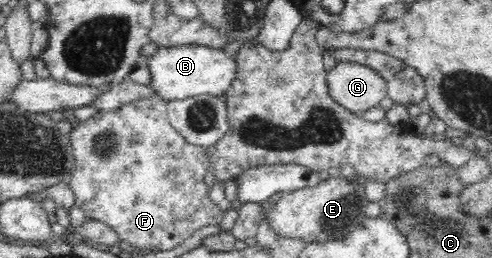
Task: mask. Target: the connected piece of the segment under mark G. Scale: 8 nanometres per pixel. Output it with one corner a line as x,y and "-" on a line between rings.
338,62
327,76
330,96
356,114
388,97
388,83
376,70
357,62

